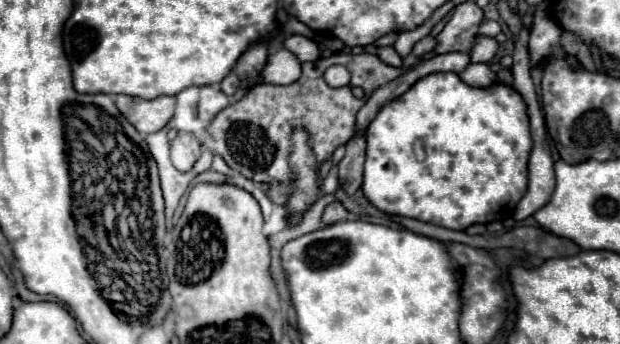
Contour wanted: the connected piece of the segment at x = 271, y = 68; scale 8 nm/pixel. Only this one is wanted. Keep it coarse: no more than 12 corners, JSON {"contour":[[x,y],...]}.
{"contour":[[287,49],[269,55],[261,75],[289,85],[301,77],[301,61]]}

